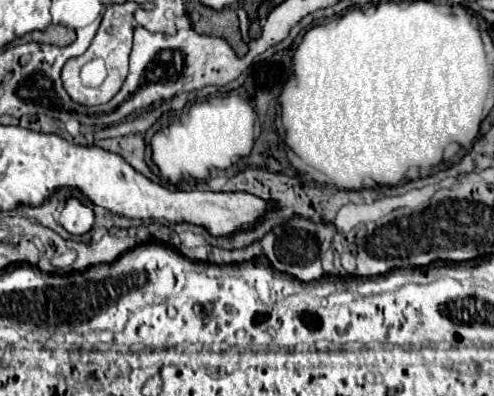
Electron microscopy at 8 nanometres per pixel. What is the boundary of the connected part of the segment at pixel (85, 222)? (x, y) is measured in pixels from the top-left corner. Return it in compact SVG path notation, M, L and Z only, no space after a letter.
M70 198L60 214L60 220L58 220L70 234L74 236L82 236L86 232L92 230L94 226L94 212L92 208L80 204L76 198Z

